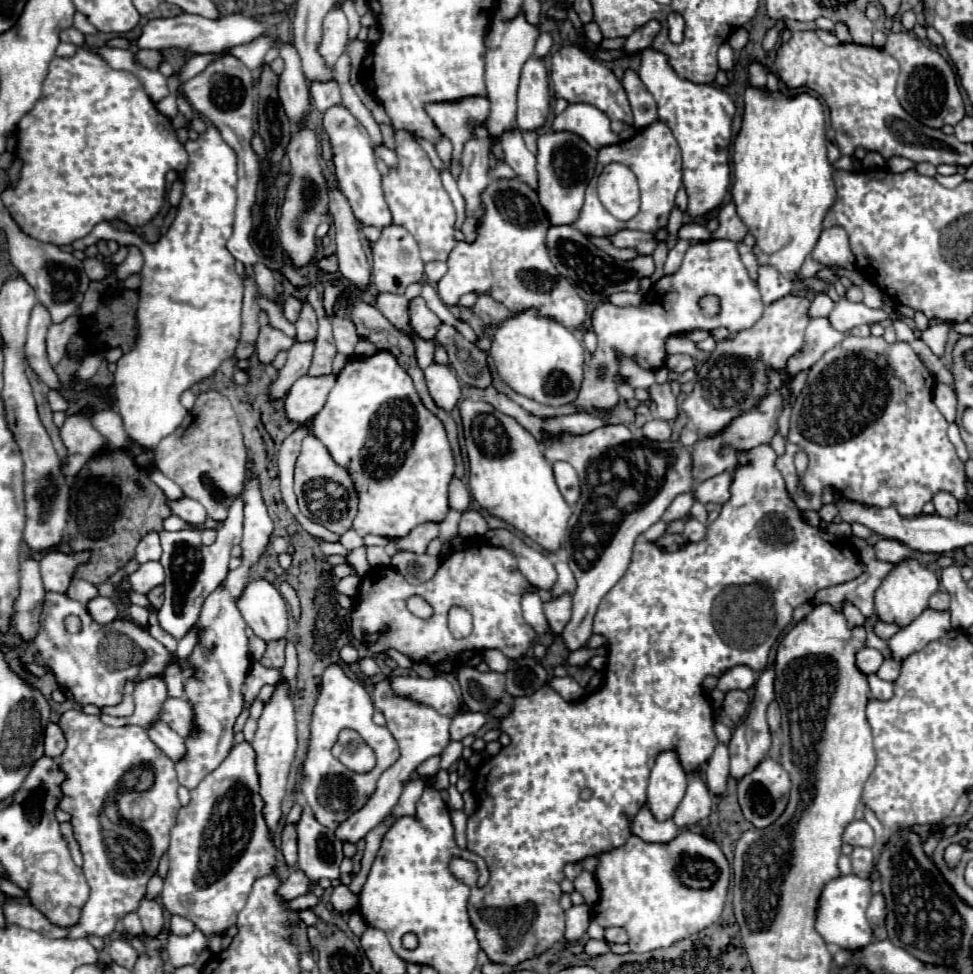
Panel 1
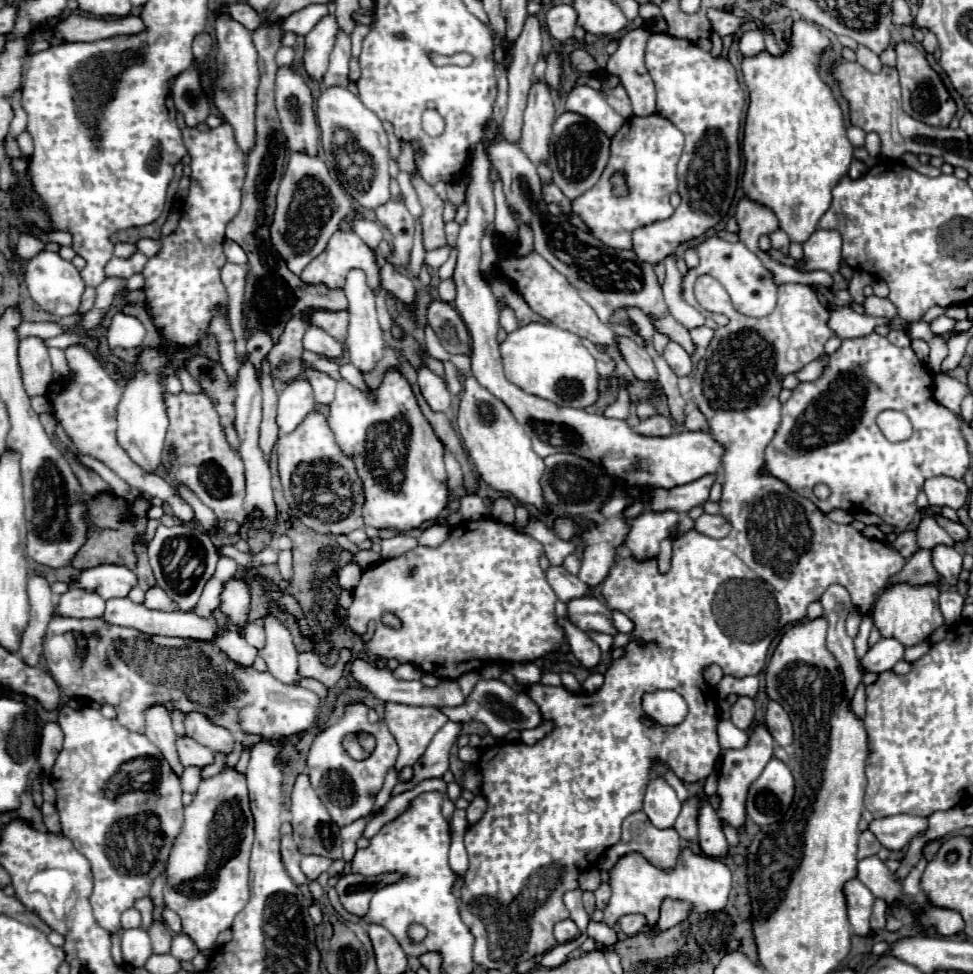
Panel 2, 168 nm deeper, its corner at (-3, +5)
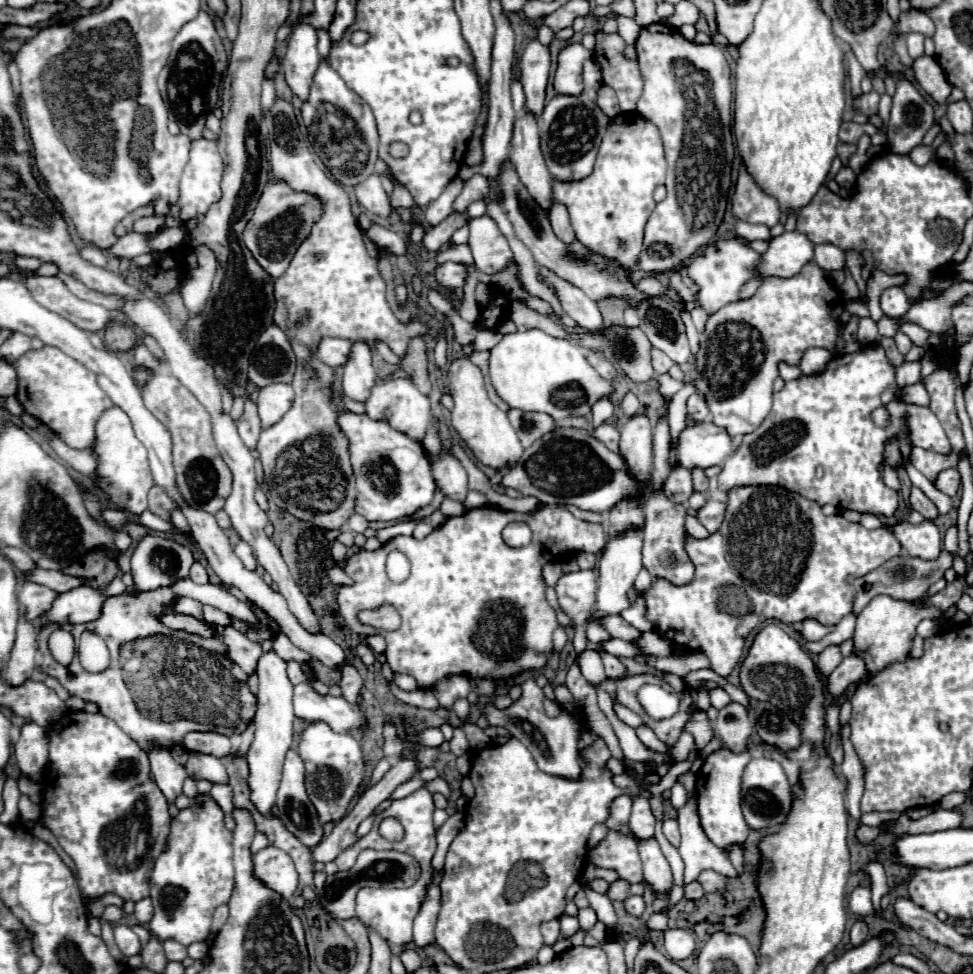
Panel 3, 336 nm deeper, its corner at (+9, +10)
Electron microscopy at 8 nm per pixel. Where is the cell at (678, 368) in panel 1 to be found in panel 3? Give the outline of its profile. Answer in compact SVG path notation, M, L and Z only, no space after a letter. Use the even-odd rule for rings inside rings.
M652 348L652 366L658 374L664 374L674 366L674 362L668 360L668 356L664 356L664 352L660 352L658 348Z

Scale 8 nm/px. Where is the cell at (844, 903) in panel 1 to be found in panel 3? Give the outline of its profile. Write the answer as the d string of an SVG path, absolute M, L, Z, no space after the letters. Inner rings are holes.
M856 886L848 896L848 910L850 914L858 916L870 916L872 914L872 902L870 902L870 888Z

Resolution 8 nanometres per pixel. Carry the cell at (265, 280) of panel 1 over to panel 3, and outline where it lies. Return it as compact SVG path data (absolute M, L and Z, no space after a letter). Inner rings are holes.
M248 382L246 386L246 406L244 406L244 414L240 416L238 420L238 434L240 438L244 440L244 444L248 448L254 448L256 446L256 440L262 432L262 426L260 426L260 416L258 416L258 408L254 404L254 400L250 398L250 392L252 392L254 384Z

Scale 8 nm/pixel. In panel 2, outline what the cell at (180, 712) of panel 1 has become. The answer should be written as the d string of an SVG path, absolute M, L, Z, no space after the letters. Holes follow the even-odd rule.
M188 713L184 717L184 723L186 723L186 735L190 739L212 749L214 753L226 753L226 755L232 753L234 735L228 729L212 725L208 717L204 717L202 713Z

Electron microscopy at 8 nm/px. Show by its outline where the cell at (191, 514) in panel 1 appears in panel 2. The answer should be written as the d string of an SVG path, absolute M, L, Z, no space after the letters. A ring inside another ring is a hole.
M78 345L68 347L66 359L68 359L68 367L70 367L72 375L64 377L62 381L50 383L46 397L48 397L48 401L52 401L54 417L58 419L62 429L68 433L74 447L80 453L102 461L106 467L110 467L114 473L118 473L130 487L134 487L138 491L146 491L154 497L168 501L174 511L174 517L178 517L182 523L192 521L194 513L192 513L192 509L188 509L188 505L184 505L184 501L180 501L180 497L176 497L176 489L172 485L168 485L162 477L142 471L138 465L132 463L132 459L124 453L124 449L120 449L120 445L116 445L116 405L122 397L122 387L104 373L100 363L84 347L78 347Z

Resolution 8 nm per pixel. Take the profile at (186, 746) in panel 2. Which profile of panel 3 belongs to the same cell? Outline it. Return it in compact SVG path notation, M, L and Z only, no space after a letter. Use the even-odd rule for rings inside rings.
M190 752L186 772L194 780L206 778L206 780L216 782L216 784L228 782L228 774L226 774L226 768L224 768L222 760L216 758L216 756L202 754L202 752Z

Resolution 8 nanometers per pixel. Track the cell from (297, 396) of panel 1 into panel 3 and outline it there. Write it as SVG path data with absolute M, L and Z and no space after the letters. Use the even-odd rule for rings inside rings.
M270 384L264 386L258 394L258 414L262 420L262 428L270 428L276 424L292 406L294 390L290 384Z

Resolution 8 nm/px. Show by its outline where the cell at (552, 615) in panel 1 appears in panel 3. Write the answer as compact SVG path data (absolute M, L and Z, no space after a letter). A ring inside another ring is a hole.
M604 616L604 620L600 620L600 626L614 638L622 638L626 642L634 640L640 632L636 628L632 628L628 622L624 622L620 616Z

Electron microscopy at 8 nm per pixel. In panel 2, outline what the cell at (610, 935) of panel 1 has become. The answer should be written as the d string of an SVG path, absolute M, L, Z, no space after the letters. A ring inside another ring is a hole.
M632 913L632 915L624 915L620 921L618 921L620 929L626 933L626 935L636 935L640 931L644 931L648 927L648 921L644 915L640 913Z

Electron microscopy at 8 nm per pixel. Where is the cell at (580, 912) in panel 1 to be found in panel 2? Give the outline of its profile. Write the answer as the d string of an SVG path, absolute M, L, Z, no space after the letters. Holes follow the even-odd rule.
M566 919L566 921L558 921L554 925L554 937L558 943L568 943L572 941L574 937L578 937L578 927L574 925L572 919Z

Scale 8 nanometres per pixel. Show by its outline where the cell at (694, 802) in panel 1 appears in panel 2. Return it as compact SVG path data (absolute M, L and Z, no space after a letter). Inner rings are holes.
M692 797L688 799L684 805L682 805L682 811L676 819L676 825L674 829L678 831L678 835L686 841L696 841L698 839L698 825L696 825L696 815L698 815L698 797Z

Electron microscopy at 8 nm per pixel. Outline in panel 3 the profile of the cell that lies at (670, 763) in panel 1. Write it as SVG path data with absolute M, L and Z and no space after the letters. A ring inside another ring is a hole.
M636 792L632 796L632 816L630 816L630 830L638 838L652 838L656 828L656 816L650 808L650 800Z

